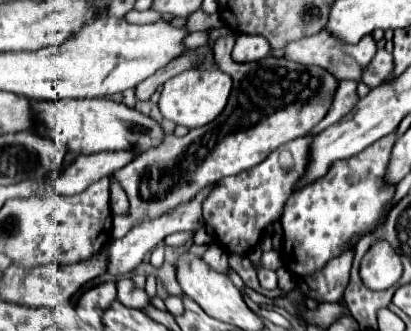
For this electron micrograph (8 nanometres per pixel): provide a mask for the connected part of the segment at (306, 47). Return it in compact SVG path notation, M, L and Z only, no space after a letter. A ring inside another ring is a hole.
M322 29L318 35L312 35L312 37L306 37L306 39L300 39L300 41L286 45L286 57L288 59L302 63L302 65L322 67L322 69L330 71L336 79L354 79L354 81L360 81L362 69L372 61L374 53L376 53L376 41L372 39L372 35L362 37L356 45L346 45L346 43L338 41L326 29Z

